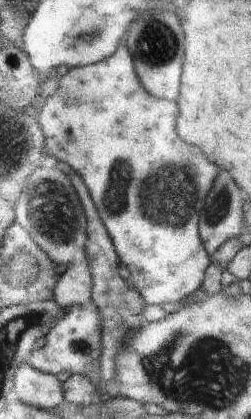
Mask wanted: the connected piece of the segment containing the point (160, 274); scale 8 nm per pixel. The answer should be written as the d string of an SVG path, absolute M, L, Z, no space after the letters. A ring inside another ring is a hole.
M123 42L116 54L108 59L70 69L60 78L56 94L40 104L39 119L48 133L50 155L55 156L57 164L67 164L71 156L71 168L85 179L89 196L112 237L120 262L130 272L129 282L147 305L159 305L162 301L184 299L200 290L204 283L211 257L199 236L199 212L219 170L199 148L185 144L177 136L177 104L149 96L137 80L133 62L132 54Z

